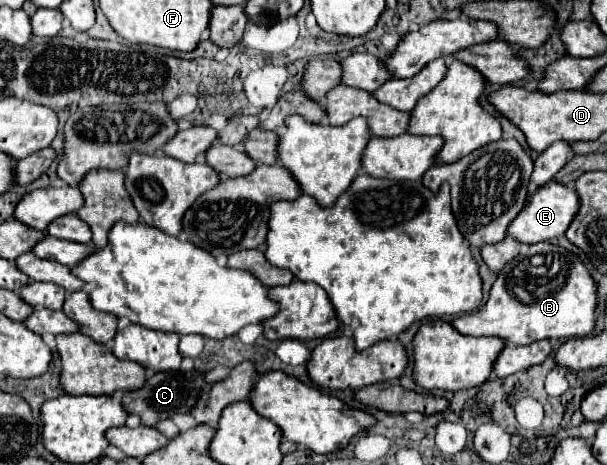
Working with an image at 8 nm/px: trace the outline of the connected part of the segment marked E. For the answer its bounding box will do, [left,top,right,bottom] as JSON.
[508,182,578,244]

